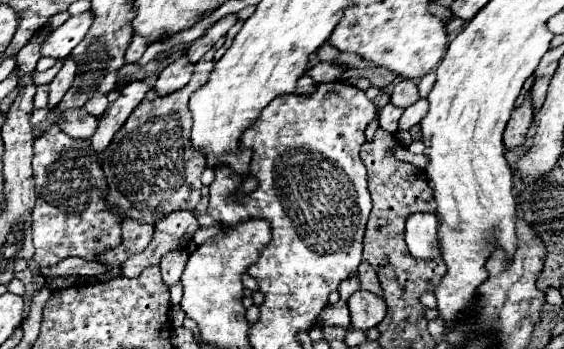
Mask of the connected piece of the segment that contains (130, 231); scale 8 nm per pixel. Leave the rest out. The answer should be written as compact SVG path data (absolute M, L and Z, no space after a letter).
M123 219L121 223L121 233L123 233L123 241L119 247L115 249L107 249L101 255L97 255L97 261L105 263L105 265L123 265L123 261L127 261L131 255L141 253L151 237L153 237L153 227L135 219Z

